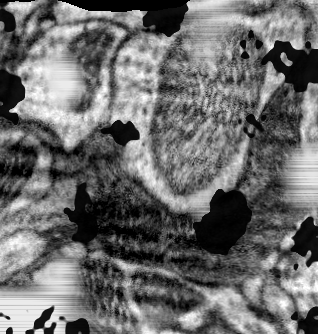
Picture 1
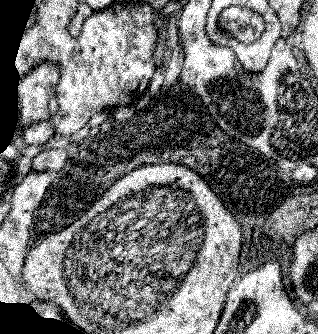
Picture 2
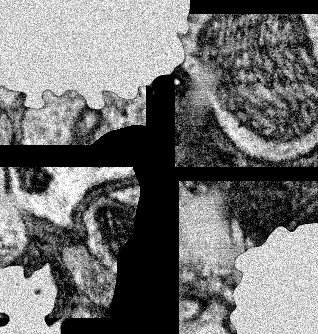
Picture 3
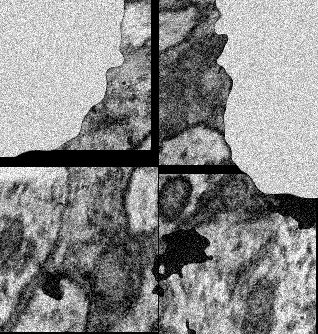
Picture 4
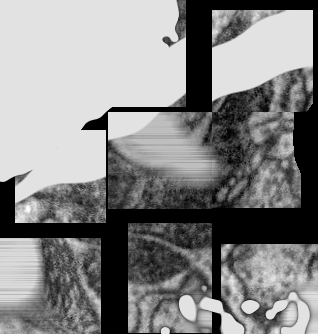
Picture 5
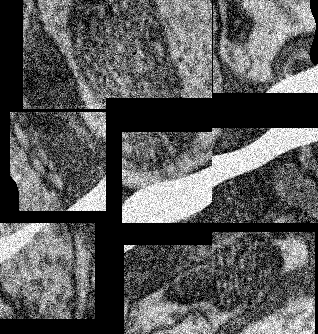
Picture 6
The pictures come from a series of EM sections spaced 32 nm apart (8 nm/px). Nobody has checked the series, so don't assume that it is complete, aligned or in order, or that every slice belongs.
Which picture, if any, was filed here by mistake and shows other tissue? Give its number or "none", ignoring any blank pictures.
4

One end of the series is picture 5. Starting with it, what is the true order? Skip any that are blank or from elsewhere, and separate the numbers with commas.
5, 1, 2, 3, 6

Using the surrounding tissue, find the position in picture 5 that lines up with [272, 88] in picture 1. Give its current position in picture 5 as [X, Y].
[218, 31]

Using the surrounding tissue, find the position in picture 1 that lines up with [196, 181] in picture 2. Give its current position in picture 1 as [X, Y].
[169, 208]

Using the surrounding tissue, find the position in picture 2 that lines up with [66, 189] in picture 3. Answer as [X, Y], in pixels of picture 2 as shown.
[276, 303]

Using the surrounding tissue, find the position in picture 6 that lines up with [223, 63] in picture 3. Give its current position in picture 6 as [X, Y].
[96, 44]

